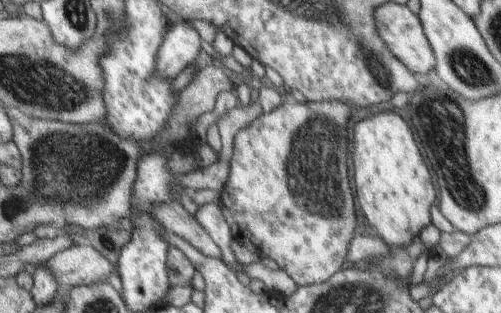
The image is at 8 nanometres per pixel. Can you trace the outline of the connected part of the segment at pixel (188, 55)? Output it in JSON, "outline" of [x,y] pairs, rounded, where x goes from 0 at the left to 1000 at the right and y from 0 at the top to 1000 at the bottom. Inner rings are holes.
{"outline":[[[379,70],[335,77],[311,185],[315,249],[343,259],[395,179],[403,128]]]}

